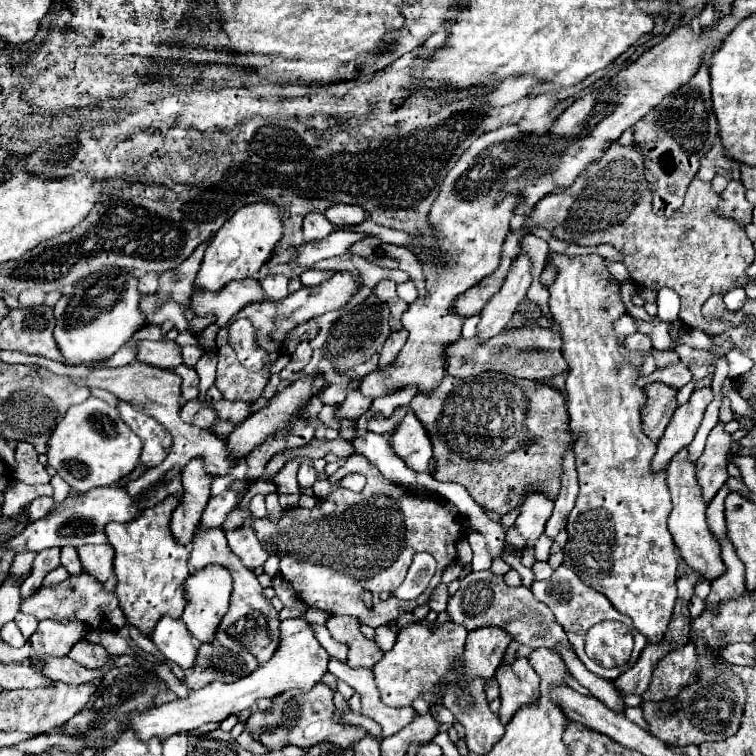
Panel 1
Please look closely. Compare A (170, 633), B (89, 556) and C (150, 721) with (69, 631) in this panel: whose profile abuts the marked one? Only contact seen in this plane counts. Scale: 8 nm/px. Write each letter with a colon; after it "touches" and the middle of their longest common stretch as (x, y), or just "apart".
A: apart
B: apart
C: apart

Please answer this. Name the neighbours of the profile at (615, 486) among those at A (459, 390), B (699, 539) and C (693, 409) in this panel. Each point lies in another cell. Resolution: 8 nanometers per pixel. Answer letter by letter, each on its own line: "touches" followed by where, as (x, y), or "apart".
A: touches (567, 420)
B: touches (668, 515)
C: touches (653, 459)

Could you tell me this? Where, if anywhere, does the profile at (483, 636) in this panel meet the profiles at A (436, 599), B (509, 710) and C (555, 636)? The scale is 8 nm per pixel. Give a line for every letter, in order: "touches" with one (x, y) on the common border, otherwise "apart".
A: apart
B: touches (496, 668)
C: touches (494, 625)

